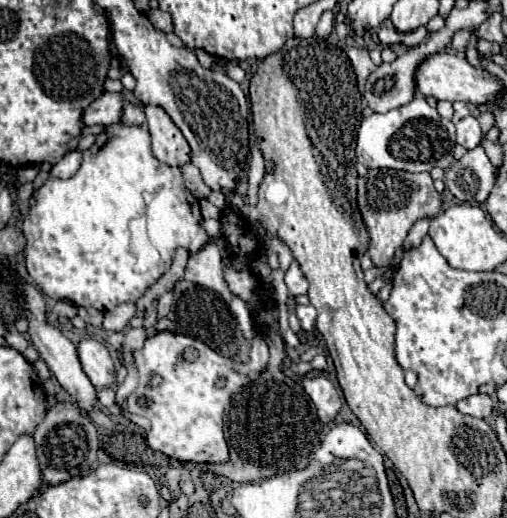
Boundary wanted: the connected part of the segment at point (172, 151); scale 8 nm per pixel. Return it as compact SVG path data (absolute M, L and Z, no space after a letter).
M147 105L145 115L153 139L153 155L165 165L183 167L191 159L191 149L183 133L161 107Z

